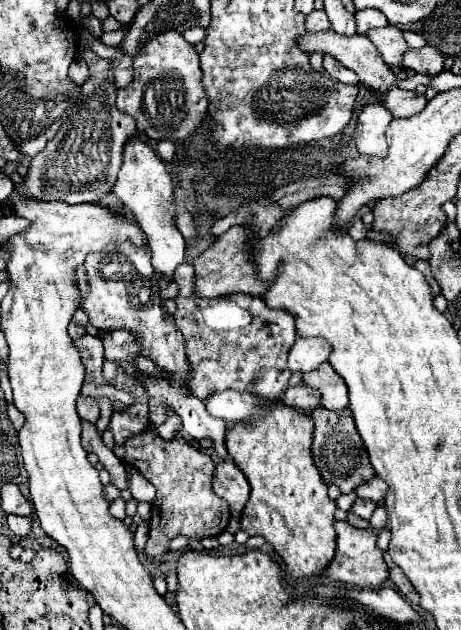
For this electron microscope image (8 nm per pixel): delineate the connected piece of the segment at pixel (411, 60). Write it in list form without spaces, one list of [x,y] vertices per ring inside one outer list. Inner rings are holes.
[[[426,45],[422,49],[410,49],[410,51],[406,51],[404,67],[412,69],[416,73],[434,77],[434,75],[444,71],[444,57],[442,57],[442,53],[438,49]]]

